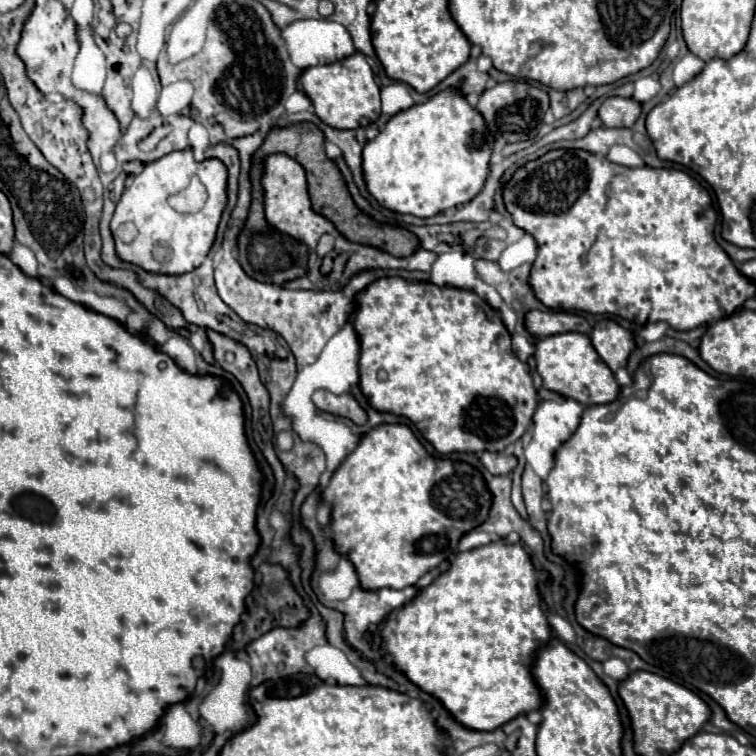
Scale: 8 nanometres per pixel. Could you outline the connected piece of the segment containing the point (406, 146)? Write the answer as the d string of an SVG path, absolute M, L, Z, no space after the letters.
M447 89L421 105L399 111L387 121L385 129L375 139L367 141L367 147L363 149L363 179L367 191L377 199L381 207L415 217L433 217L451 207L471 201L481 191L489 173L489 157L491 137L481 113L477 113L459 91Z

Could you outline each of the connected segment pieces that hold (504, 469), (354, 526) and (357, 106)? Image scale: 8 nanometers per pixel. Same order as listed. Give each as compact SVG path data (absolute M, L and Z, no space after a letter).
M485 451L481 455L481 463L493 475L509 475L515 469L517 459L513 455L511 457L505 457L503 453L489 453L489 451Z
M379 425L365 433L355 451L337 467L321 493L321 501L331 505L335 551L353 563L361 589L377 591L383 587L403 589L415 585L421 575L435 569L447 553L455 549L463 533L487 519L491 493L477 469L465 463L431 457L407 425Z
M355 53L339 63L309 67L299 75L301 91L311 99L315 115L335 129L357 129L375 121L381 115L379 87L373 81L373 71L361 53Z

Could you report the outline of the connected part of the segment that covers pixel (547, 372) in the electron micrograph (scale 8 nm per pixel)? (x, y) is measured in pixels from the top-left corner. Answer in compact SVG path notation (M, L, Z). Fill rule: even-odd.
M557 333L543 337L535 343L535 369L543 379L543 387L565 397L571 397L583 405L611 403L619 395L619 385L611 369L595 353L591 339L581 333Z

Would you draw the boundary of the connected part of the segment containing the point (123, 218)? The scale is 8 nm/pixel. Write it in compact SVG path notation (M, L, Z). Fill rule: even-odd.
M191 149L173 151L149 165L133 177L133 183L123 191L115 215L111 219L111 233L115 239L115 251L119 259L133 263L149 273L157 275L183 275L193 271L207 257L217 225L221 221L223 207L227 203L227 169L217 159L205 159L197 163ZM197 175L205 183L209 199L199 213L183 215L169 207L167 199L185 189L189 179Z

